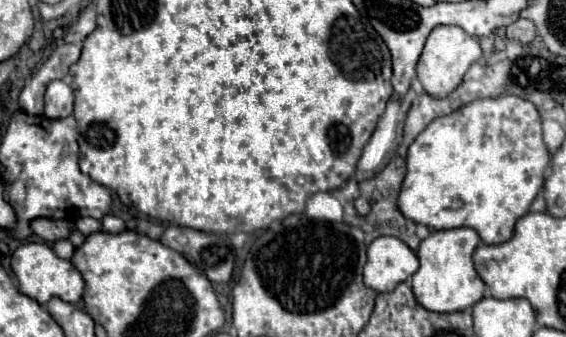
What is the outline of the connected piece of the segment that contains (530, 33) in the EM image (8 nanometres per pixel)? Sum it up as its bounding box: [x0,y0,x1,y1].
[511,19,537,45]

